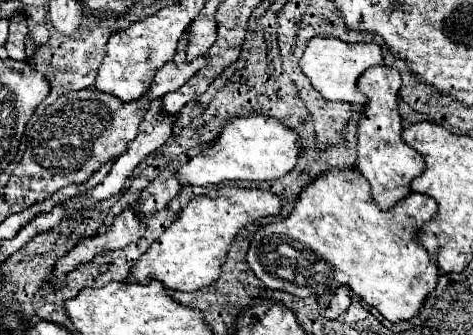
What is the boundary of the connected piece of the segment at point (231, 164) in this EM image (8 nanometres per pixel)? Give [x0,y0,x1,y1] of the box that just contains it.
[177,115,301,185]

